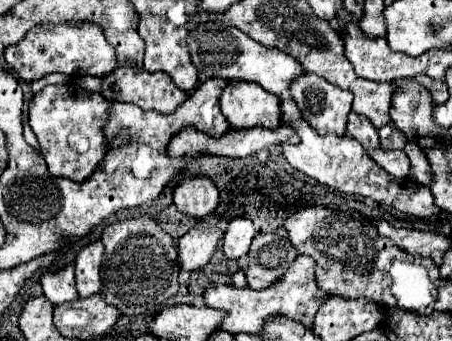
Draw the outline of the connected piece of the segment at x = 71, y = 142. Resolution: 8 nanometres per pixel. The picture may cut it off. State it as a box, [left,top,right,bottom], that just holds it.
[29,85,111,181]

